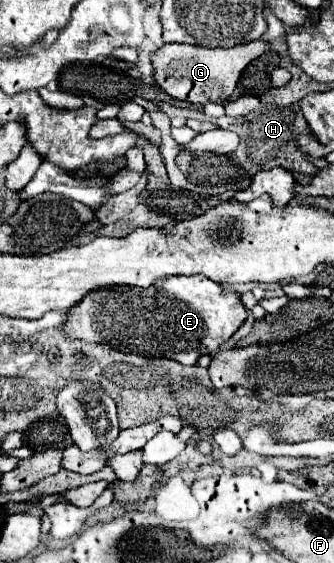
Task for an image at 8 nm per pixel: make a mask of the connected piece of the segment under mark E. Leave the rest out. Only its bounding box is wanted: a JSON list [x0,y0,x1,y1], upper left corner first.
[61,275,247,365]

